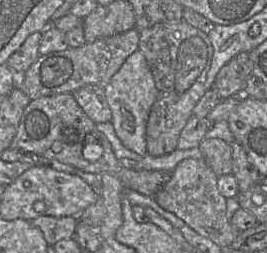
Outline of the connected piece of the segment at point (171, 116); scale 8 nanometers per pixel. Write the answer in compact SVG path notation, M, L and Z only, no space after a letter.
M182 19L143 30L139 38L139 51L148 62L157 88L157 99L151 107L146 125L147 154L162 156L177 149L182 129L207 91L206 78L214 48L208 34Z

